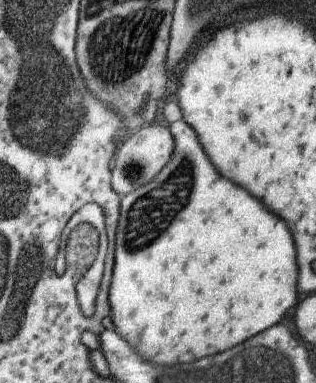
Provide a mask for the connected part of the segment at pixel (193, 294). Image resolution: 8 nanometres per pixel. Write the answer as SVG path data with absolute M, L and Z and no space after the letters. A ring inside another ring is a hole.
M183 119L171 123L169 127L172 137L174 137L174 150L170 161L166 167L146 185L138 187L136 191L128 193L126 197L120 199L120 223L118 223L118 233L116 233L116 245L114 249L114 269L112 269L112 279L110 279L110 289L108 289L108 303L110 303L110 317L114 325L113 331L122 336L122 339L132 346L132 349L146 359L152 365L176 365L176 363L186 363L186 361L196 361L206 355L214 355L220 351L226 351L262 331L268 327L280 323L298 303L298 263L296 263L296 245L292 239L292 233L286 225L284 219L278 215L270 213L262 201L252 197L246 189L234 185L226 177L222 177L212 161L206 157L204 149L198 143L198 137L194 129Z

